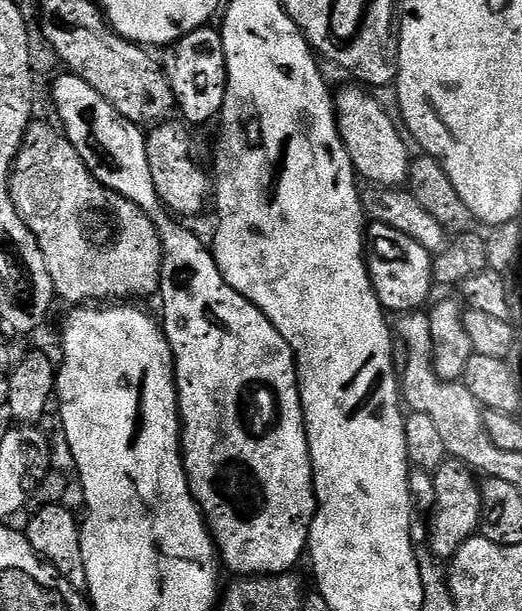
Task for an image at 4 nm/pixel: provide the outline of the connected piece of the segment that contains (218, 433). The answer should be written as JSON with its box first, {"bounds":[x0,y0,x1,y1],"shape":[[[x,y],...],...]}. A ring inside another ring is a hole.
{"bounds":[50,73,316,577],"shape":[[[69,73],[61,74],[55,77],[54,84],[50,87],[50,99],[54,102],[54,111],[58,114],[59,119],[57,122],[67,141],[72,145],[72,149],[76,149],[76,153],[80,153],[80,161],[84,161],[84,165],[92,173],[92,177],[96,177],[96,181],[100,181],[100,185],[104,185],[108,189],[120,193],[120,197],[132,201],[132,205],[139,207],[158,231],[162,246],[162,264],[160,264],[160,277],[158,278],[160,300],[162,299],[160,326],[165,331],[166,339],[174,354],[174,381],[178,385],[178,417],[182,436],[182,464],[186,470],[186,480],[190,491],[194,494],[198,508],[202,510],[202,517],[205,519],[207,527],[210,528],[210,538],[214,540],[217,554],[220,556],[221,562],[223,564],[226,562],[235,571],[233,574],[238,577],[289,572],[294,569],[298,558],[301,555],[303,558],[304,552],[307,550],[310,542],[310,526],[316,510],[314,470],[310,460],[310,438],[306,435],[306,418],[302,412],[302,398],[298,392],[298,365],[294,362],[294,350],[288,345],[288,341],[284,341],[284,337],[280,337],[276,325],[272,325],[272,321],[268,321],[268,317],[264,317],[264,313],[260,313],[260,309],[256,309],[256,305],[252,305],[252,301],[248,301],[240,293],[236,293],[236,289],[232,289],[232,285],[228,285],[228,281],[224,281],[214,260],[213,250],[207,244],[205,247],[201,237],[196,232],[189,231],[182,224],[185,222],[175,218],[162,204],[156,193],[156,185],[152,185],[152,169],[148,169],[147,132],[139,124],[128,121],[123,115],[116,113],[116,109],[112,109],[112,105],[108,105],[108,101],[104,101],[104,97],[100,97],[100,93],[96,93],[96,89],[92,89],[92,85],[88,85],[88,81]]]}

